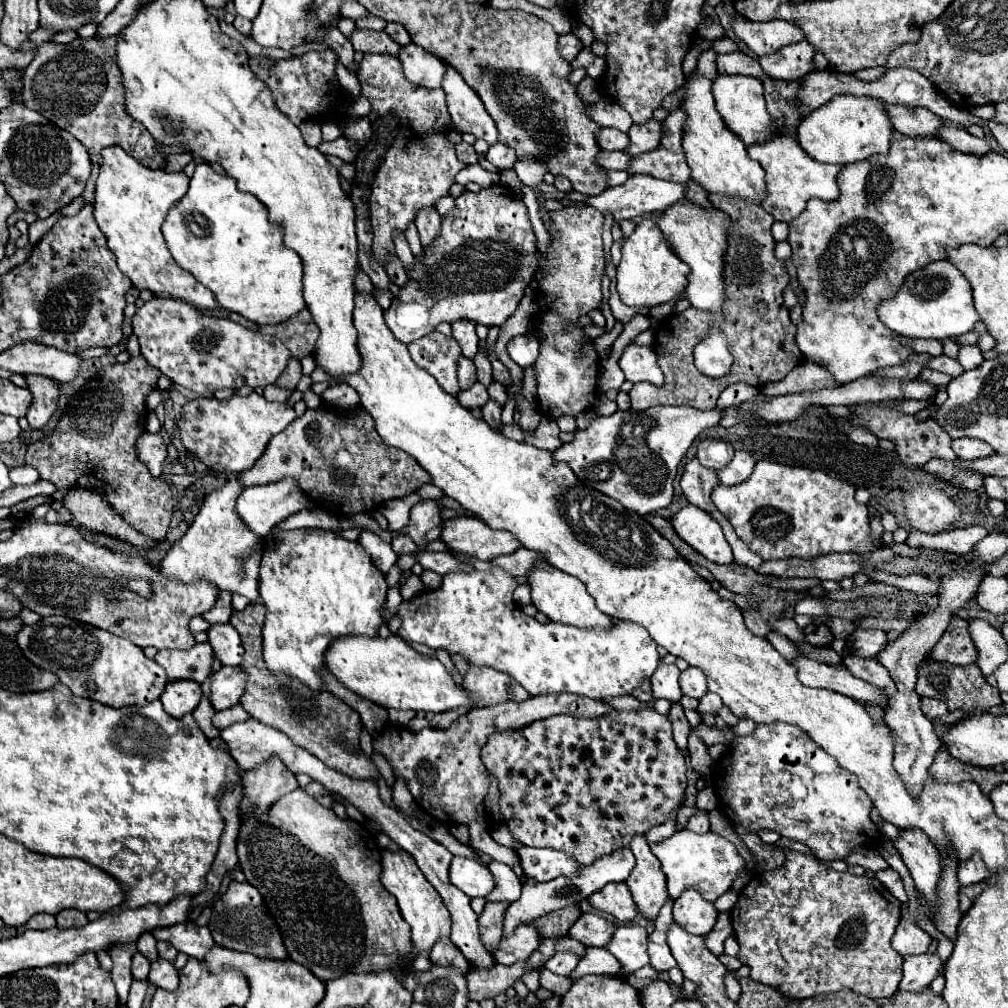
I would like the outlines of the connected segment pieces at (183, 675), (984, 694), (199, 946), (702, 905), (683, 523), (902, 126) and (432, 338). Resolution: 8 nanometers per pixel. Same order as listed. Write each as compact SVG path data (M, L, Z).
M198 643L188 651L158 651L154 661L166 669L168 681L194 679L198 683L204 683L212 673L214 651L208 643Z
M928 657L920 663L918 667L918 681L916 681L916 693L920 697L934 697L940 699L948 705L948 711L988 711L994 705L1000 705L1000 693L998 689L990 687L978 669L978 665L966 665L966 667L956 667L948 663L936 663L930 661Z
M186 921L176 927L166 927L166 929L154 929L152 935L158 941L168 941L172 943L178 951L200 959L214 943L208 927L198 927L192 921Z
M686 889L674 901L674 921L692 935L708 935L716 923L718 911L696 889Z
M686 505L670 519L674 531L692 549L714 563L732 563L732 549L724 539L720 525L696 505Z
M884 103L884 109L890 117L890 123L894 125L894 131L900 131L908 137L936 135L936 131L942 127L942 119L922 107L914 109L914 107Z
M438 331L408 345L410 357L426 369L438 385L452 397L460 393L457 377L457 361L462 355L460 346L452 337L444 337Z

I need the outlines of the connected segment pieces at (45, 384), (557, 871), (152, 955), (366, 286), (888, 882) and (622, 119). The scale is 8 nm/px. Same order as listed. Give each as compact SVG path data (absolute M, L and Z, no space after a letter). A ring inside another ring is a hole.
M26 375L28 389L32 393L32 405L26 413L26 419L32 429L42 429L58 405L58 383L50 377Z
M520 847L518 851L522 871L532 881L552 881L560 875L572 877L578 873L582 865L572 861L566 853L554 849L538 849L538 847Z
M142 933L142 937L138 937L136 945L138 945L138 951L148 957L148 961L156 961L156 959L158 959L156 939L154 939L150 933Z
M356 269L356 289L358 291L366 291L366 293L374 291L374 285L372 285L370 277L362 269Z
M884 869L884 871L876 871L874 873L876 879L900 901L900 903L908 903L908 895L904 891L904 885L902 885L902 879L900 875L894 871L894 869Z
M598 101L586 109L586 115L600 127L614 127L618 131L628 131L632 125L630 115L612 101Z

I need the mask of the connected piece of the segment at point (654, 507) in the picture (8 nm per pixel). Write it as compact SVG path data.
M650 407L646 411L616 411L608 417L596 415L586 429L578 429L574 433L574 439L570 443L564 443L554 451L554 461L566 463L582 483L616 499L624 509L646 515L670 505L672 481L676 477L680 459L686 455L698 433L718 425L718 421L720 409L698 411L694 407Z

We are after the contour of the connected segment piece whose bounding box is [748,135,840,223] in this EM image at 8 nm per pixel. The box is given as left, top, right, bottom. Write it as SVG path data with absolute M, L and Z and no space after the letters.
M774 135L770 141L764 141L762 145L750 145L748 157L758 161L766 171L764 179L766 179L768 197L760 205L776 221L790 223L794 217L798 217L804 211L806 201L812 197L818 197L822 201L834 201L840 195L836 185L836 175L840 171L840 165L826 165L826 163L814 161L804 153L798 141L788 135Z

